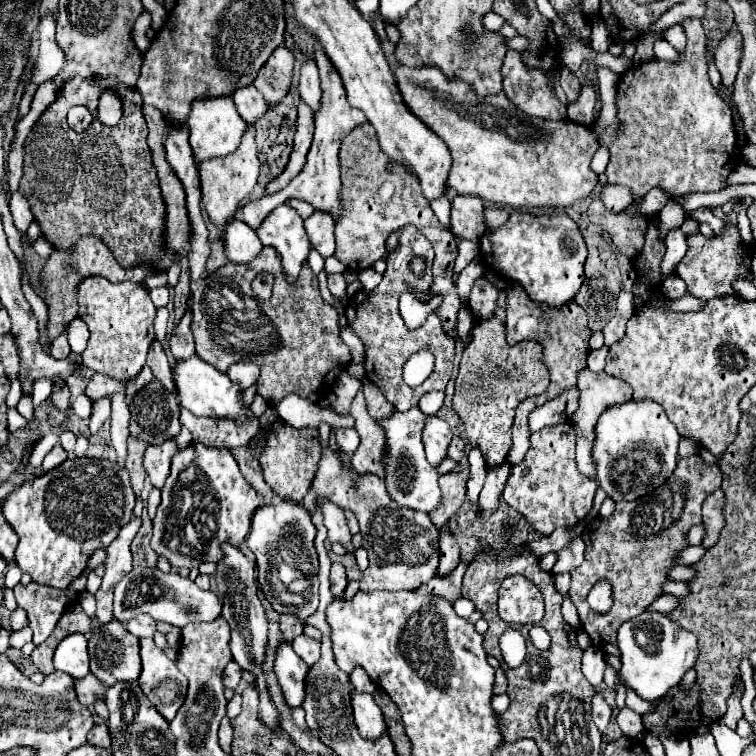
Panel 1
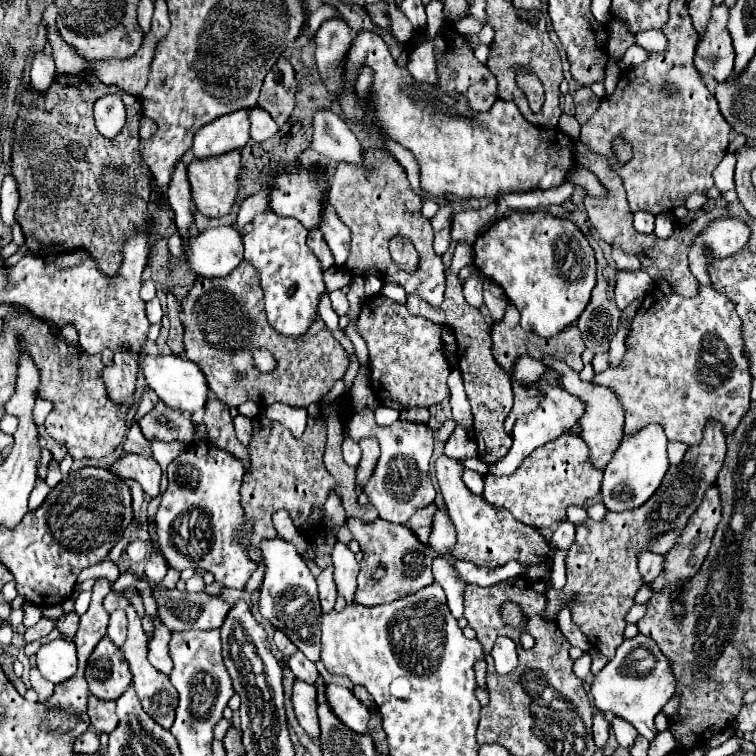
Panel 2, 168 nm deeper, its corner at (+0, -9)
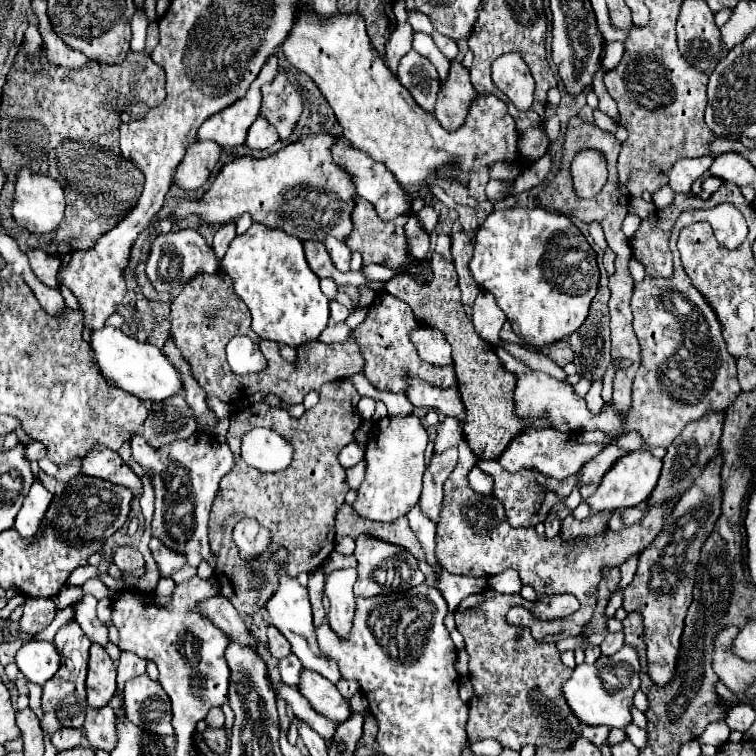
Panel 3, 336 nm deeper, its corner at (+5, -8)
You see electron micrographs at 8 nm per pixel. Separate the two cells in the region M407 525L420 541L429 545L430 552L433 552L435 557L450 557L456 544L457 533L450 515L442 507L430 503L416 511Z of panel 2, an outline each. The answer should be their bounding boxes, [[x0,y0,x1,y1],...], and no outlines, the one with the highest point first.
[[407,503,439,544],[427,507,456,557]]

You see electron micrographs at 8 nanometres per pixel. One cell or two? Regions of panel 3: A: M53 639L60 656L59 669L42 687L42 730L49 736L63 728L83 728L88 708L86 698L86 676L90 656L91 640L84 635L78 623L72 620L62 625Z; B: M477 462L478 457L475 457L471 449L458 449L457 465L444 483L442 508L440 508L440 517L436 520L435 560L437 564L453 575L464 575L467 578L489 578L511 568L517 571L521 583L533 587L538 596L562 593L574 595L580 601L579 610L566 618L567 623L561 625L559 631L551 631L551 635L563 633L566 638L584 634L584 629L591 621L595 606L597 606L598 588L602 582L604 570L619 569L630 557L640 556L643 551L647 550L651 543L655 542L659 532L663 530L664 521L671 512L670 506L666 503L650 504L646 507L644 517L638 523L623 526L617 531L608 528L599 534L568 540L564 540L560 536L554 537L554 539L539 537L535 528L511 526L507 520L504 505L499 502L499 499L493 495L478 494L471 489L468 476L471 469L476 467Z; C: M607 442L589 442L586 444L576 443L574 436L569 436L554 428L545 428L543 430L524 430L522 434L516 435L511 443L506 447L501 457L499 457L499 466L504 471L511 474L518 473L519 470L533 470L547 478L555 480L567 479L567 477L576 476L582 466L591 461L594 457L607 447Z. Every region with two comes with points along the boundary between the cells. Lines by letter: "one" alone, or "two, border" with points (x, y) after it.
A: one
B: one
C: one

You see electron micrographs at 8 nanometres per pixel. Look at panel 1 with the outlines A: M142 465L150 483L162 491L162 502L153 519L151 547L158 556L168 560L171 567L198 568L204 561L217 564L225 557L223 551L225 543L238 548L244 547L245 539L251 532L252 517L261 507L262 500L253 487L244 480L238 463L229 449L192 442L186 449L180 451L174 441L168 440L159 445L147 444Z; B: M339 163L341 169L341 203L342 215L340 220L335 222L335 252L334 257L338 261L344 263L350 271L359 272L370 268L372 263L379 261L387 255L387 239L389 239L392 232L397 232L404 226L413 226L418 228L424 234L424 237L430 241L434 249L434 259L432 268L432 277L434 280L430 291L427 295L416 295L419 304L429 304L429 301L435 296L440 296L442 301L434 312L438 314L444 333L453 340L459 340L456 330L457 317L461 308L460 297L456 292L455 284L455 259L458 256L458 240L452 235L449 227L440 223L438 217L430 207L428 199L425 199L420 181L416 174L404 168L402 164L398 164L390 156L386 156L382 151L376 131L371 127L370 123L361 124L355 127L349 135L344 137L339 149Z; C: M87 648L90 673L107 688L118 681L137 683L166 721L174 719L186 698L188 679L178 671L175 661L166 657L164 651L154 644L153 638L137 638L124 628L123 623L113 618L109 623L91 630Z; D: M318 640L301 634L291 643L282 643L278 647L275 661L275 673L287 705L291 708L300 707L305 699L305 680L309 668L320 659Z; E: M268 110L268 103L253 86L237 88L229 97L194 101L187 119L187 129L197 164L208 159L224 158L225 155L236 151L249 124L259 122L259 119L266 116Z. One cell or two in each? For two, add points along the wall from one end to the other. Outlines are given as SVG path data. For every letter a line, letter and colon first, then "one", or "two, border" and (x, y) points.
A: two, border (178, 451), (170, 459), (168, 474), (161, 489)
B: one
C: two, border (139, 638), (140, 672), (136, 682)
D: two, border (291, 643), (290, 646), (295, 654), (309, 667)
E: two, border (231, 96), (230, 98), (238, 114), (249, 123)

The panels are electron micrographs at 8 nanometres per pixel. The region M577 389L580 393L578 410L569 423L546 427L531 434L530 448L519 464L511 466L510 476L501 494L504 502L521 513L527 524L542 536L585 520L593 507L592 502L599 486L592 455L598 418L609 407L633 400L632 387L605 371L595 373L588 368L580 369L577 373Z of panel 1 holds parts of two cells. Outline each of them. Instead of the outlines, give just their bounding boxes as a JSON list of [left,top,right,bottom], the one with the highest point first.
[[569,368,633,478],[501,422,599,536]]

